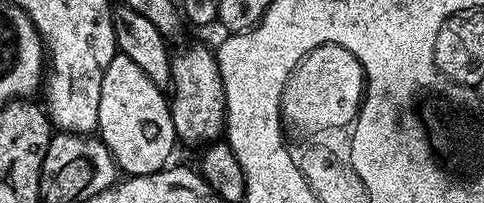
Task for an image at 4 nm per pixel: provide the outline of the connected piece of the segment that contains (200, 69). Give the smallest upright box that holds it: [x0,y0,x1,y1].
[170,44,228,145]

